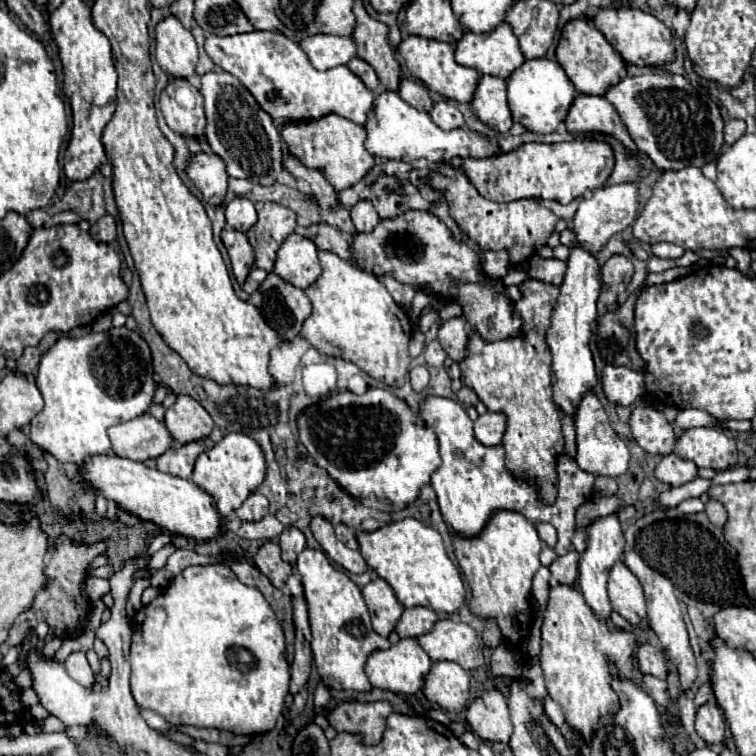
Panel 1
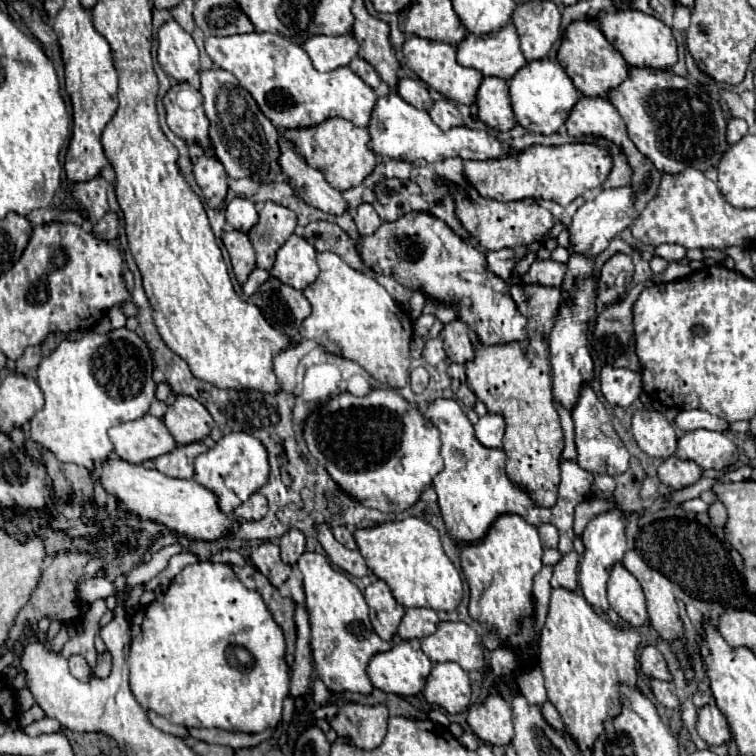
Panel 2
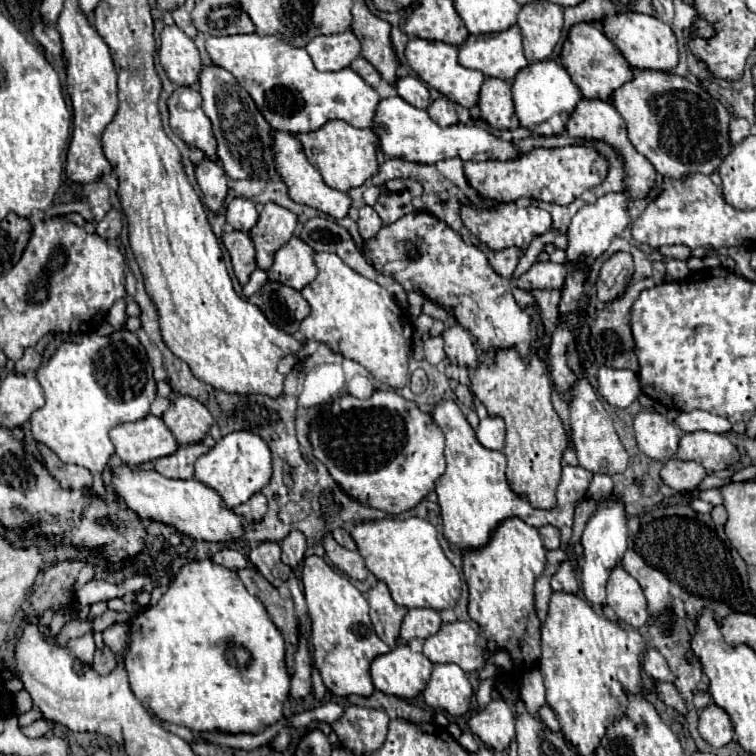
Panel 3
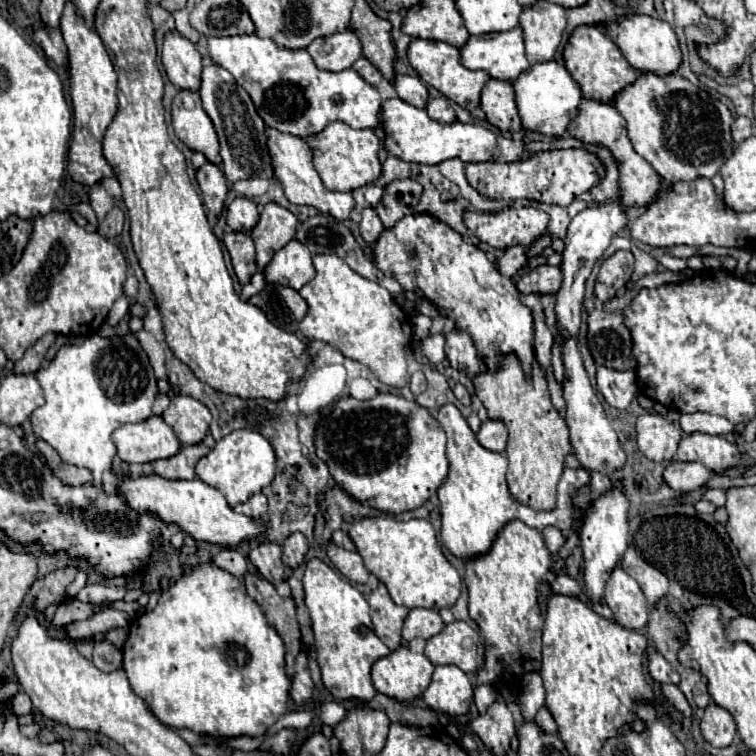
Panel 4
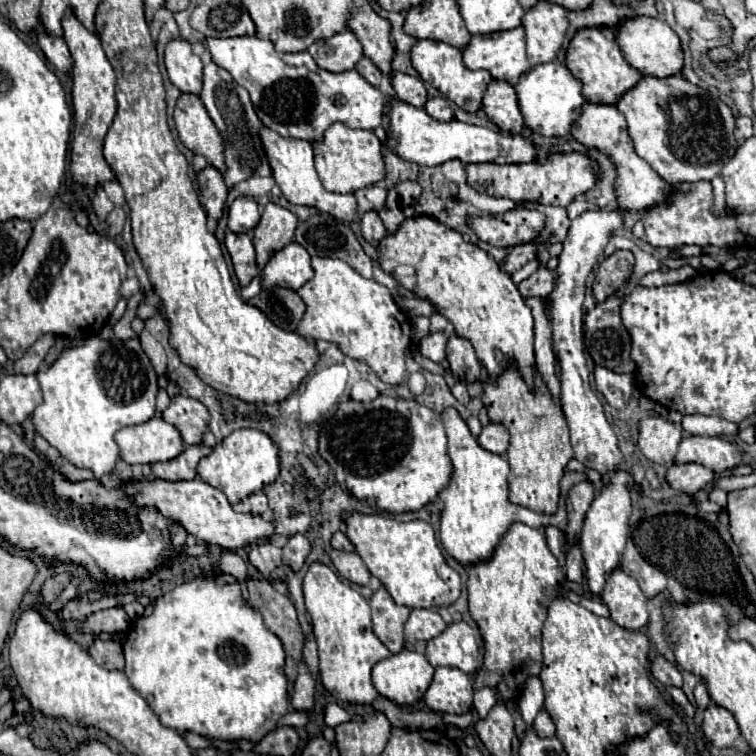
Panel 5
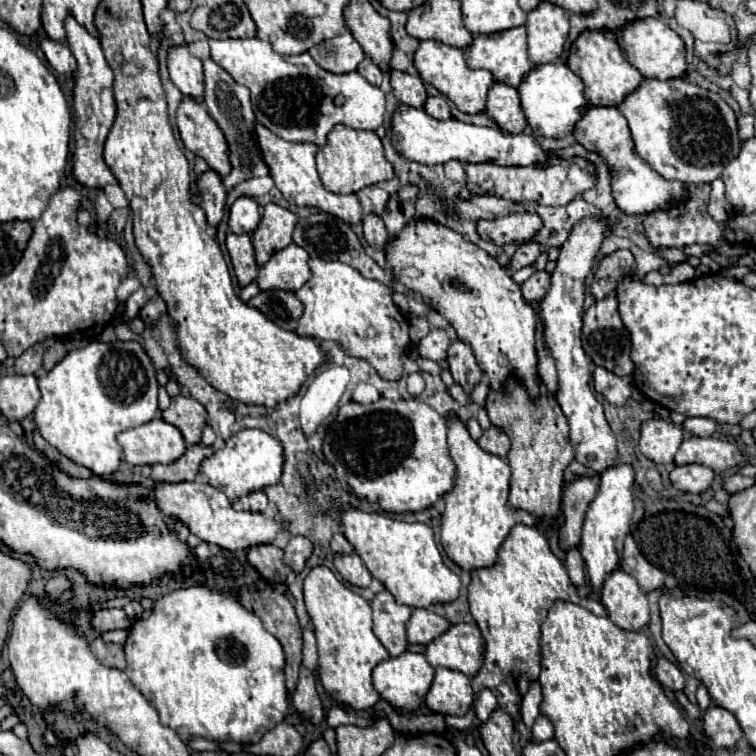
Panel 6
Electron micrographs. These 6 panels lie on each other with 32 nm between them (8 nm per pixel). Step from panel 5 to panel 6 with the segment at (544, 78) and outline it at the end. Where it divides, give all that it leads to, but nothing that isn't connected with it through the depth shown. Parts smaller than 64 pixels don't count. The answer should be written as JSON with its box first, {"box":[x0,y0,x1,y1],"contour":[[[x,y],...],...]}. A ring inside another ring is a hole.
{"box":[518,60,588,138],"contour":[[[562,60],[532,68],[520,82],[518,94],[522,98],[522,110],[526,114],[528,126],[534,134],[546,138],[564,138],[566,134],[570,134],[588,102],[584,96],[582,80]]]}

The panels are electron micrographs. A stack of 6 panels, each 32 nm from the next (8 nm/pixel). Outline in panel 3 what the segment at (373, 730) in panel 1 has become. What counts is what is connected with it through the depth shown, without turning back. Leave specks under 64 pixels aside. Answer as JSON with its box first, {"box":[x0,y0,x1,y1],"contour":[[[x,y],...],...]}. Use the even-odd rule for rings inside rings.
{"box":[332,706,388,754],"contour":[[[348,706],[332,724],[340,742],[356,754],[370,754],[386,740],[388,714],[384,708]]]}

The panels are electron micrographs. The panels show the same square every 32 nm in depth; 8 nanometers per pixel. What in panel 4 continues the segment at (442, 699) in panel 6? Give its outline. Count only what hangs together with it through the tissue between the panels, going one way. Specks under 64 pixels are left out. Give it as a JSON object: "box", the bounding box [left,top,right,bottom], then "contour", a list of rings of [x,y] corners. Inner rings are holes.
{"box":[424,666,472,716],"contour":[[[436,666],[424,692],[424,702],[432,710],[442,710],[450,716],[468,714],[472,704],[472,684],[458,666]]]}

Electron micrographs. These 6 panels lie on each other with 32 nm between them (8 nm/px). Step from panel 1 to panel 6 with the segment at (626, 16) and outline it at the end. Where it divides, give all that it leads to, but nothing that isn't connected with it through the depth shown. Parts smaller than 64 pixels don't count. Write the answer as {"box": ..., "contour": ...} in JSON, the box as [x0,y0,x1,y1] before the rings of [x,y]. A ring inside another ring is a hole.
{"box":[618,18,686,80],"contour":[[[640,18],[634,22],[628,22],[618,36],[620,48],[624,46],[626,60],[640,70],[642,76],[646,78],[658,78],[658,80],[668,80],[668,78],[680,78],[686,76],[686,50],[680,40],[680,36],[670,30],[668,24],[664,24],[658,18]]]}

